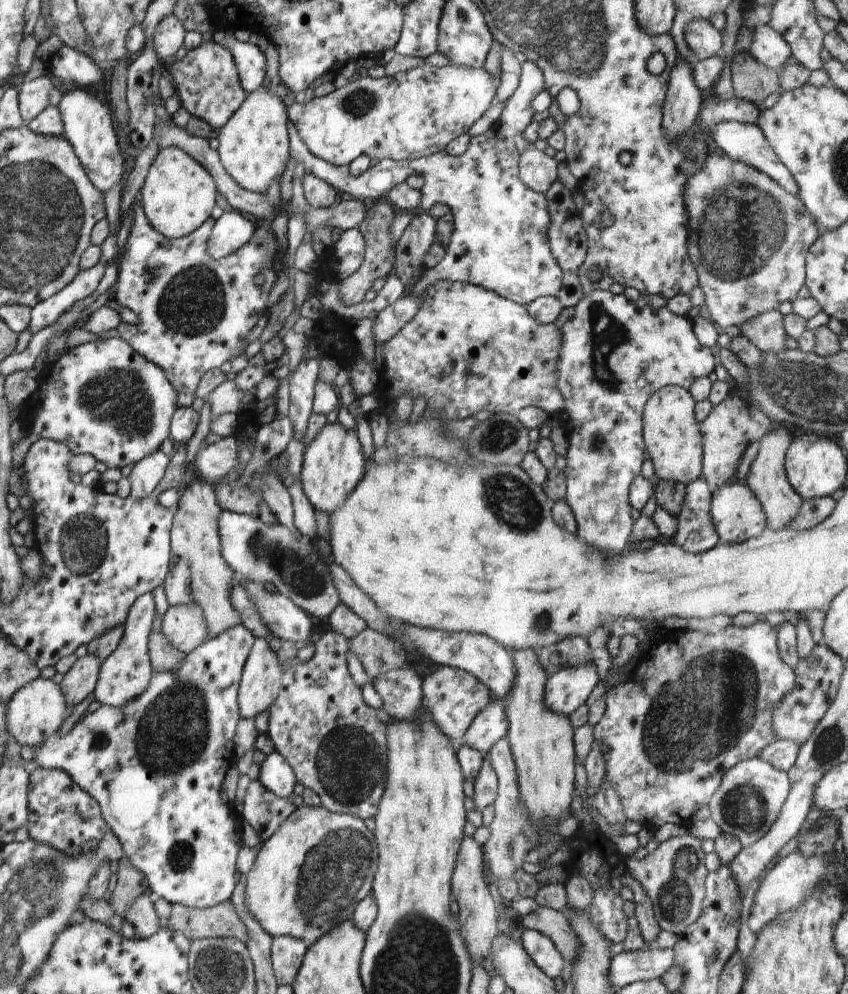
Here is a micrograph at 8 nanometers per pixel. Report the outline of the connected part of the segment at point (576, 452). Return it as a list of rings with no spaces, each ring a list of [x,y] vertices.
[[[596,289],[580,299],[572,318],[561,326],[557,387],[563,396],[568,420],[574,424],[572,434],[568,434],[569,447],[565,454],[565,500],[575,516],[577,535],[606,557],[616,557],[626,544],[631,544],[629,488],[644,462],[643,410],[648,397],[666,385],[687,389],[694,380],[708,377],[714,371],[714,353],[698,342],[692,325],[688,315],[676,315],[668,307],[654,310],[645,296],[632,302],[622,293],[615,295],[609,290]]]

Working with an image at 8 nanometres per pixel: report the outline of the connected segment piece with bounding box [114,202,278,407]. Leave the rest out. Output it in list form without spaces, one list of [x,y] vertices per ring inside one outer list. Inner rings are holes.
[[[136,202],[131,208],[134,208],[134,218],[125,243],[123,260],[118,264],[114,303],[133,310],[138,316],[138,323],[124,324],[115,333],[130,343],[138,354],[162,368],[177,392],[178,406],[190,407],[196,400],[195,392],[202,375],[222,366],[225,361],[230,360],[232,354],[240,355],[238,352],[244,351],[248,346],[246,336],[250,334],[250,330],[262,315],[267,315],[269,292],[277,281],[278,262],[272,262],[270,269],[270,258],[266,256],[264,246],[276,240],[266,228],[257,226],[250,242],[224,258],[212,259],[207,251],[207,240],[215,221],[212,217],[193,233],[169,239],[154,230],[140,202]],[[256,274],[265,278],[260,286],[256,284]]]

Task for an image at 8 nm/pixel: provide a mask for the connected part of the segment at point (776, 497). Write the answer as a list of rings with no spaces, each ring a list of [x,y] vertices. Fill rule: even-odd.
[[[778,427],[769,433],[763,435],[759,441],[759,449],[754,462],[750,465],[746,485],[758,497],[767,516],[767,527],[772,530],[778,530],[788,526],[796,513],[801,509],[803,498],[793,489],[788,482],[785,471],[785,454],[792,442],[793,437]]]

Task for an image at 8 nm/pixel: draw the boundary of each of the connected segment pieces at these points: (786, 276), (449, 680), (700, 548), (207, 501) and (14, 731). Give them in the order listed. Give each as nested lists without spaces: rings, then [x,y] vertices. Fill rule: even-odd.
[[[706,145],[707,157],[703,165],[691,176],[686,178],[687,183],[683,186],[683,197],[685,211],[687,214],[687,251],[697,272],[697,286],[704,291],[705,304],[710,312],[711,321],[720,326],[720,328],[728,328],[728,326],[742,326],[752,317],[758,316],[766,311],[778,308],[779,304],[786,302],[794,302],[798,297],[798,290],[805,284],[805,260],[809,246],[821,234],[822,230],[815,224],[815,220],[811,217],[808,209],[804,206],[799,196],[791,195],[786,192],[777,182],[774,182],[767,174],[761,170],[756,170],[753,166],[748,166],[743,162],[732,160],[722,151],[713,151]]]
[[[442,665],[430,676],[421,681],[424,710],[431,714],[431,719],[450,739],[459,742],[474,717],[491,701],[492,694],[474,675],[462,669]]]
[[[704,478],[693,480],[685,486],[685,499],[677,516],[677,531],[672,542],[682,550],[694,554],[705,553],[722,542],[711,517],[711,492]]]
[[[199,477],[182,490],[176,508],[170,531],[170,572],[163,582],[166,598],[169,606],[199,606],[208,624],[208,638],[212,638],[241,622],[230,600],[231,590],[239,576],[221,555],[218,519],[223,510],[218,504],[214,486]]]
[[[35,678],[12,695],[6,706],[6,728],[19,745],[31,748],[42,745],[57,734],[65,718],[70,716],[74,707],[70,707],[66,694],[52,679]]]

